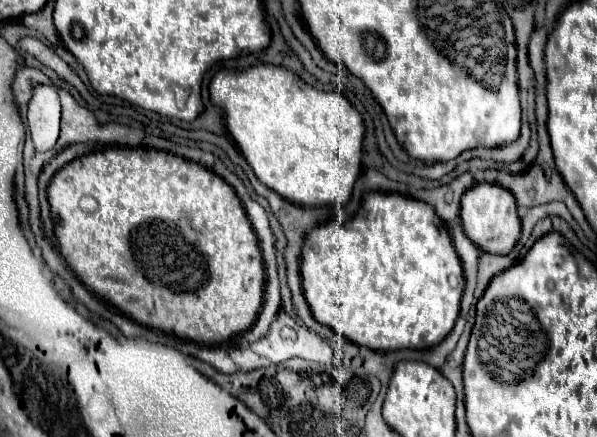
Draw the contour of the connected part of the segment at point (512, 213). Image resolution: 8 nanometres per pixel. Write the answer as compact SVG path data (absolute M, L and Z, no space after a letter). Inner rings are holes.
M480 182L464 192L462 196L462 210L460 210L460 222L464 228L464 234L484 252L490 254L508 254L520 240L520 218L516 212L516 200L510 194L510 190L498 186L498 184L486 184Z

